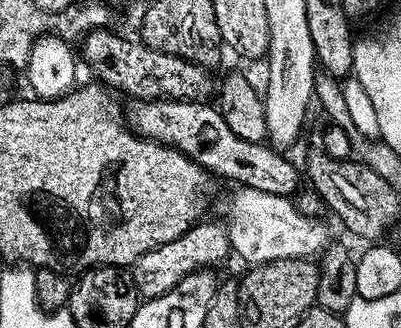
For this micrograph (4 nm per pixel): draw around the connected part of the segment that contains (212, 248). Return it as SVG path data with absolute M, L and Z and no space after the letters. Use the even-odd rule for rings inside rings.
M201 222L182 234L178 242L160 242L145 252L143 258L134 265L136 288L145 301L157 300L170 294L170 290L174 290L190 274L219 269L219 264L232 255L232 239L228 237L227 227L223 223Z

